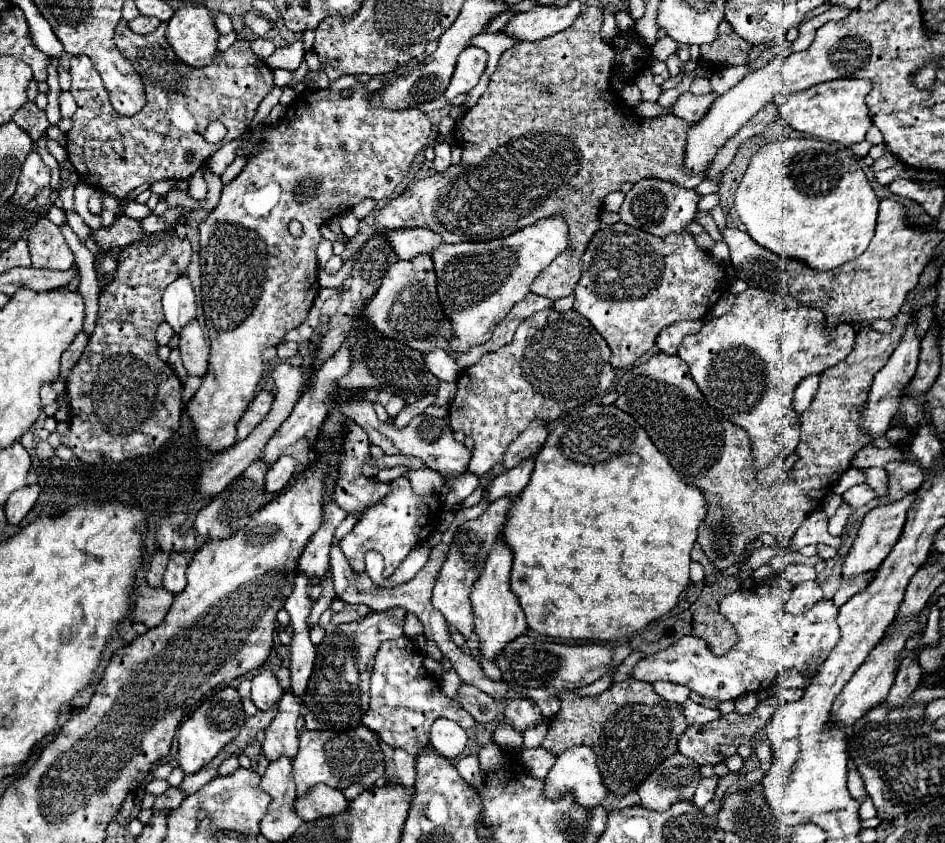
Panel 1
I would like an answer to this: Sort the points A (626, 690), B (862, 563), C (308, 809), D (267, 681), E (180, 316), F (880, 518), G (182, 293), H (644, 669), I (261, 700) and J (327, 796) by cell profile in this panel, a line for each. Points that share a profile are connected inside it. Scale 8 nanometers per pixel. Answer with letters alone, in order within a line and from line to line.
A
B F
C J
D I
E G
H

